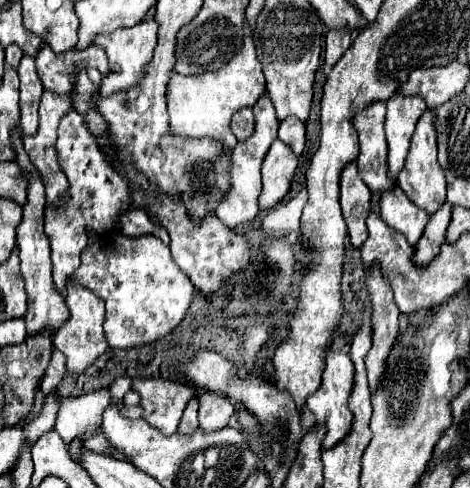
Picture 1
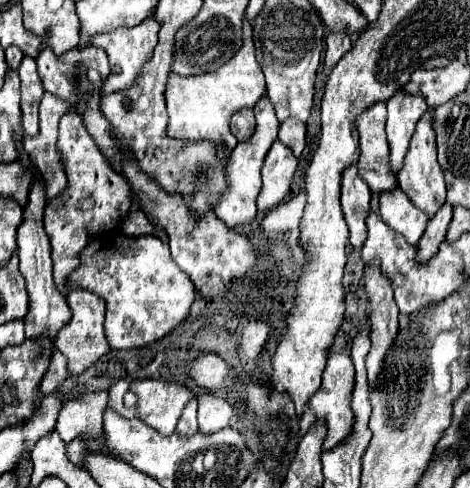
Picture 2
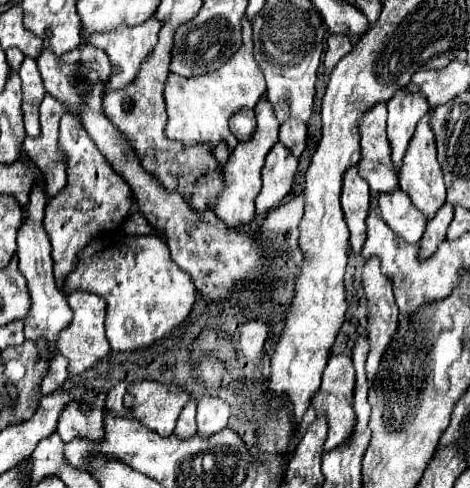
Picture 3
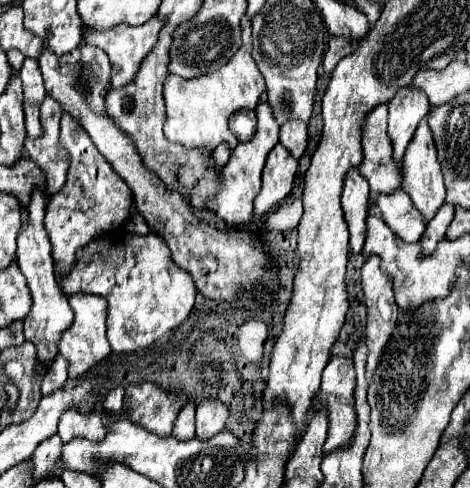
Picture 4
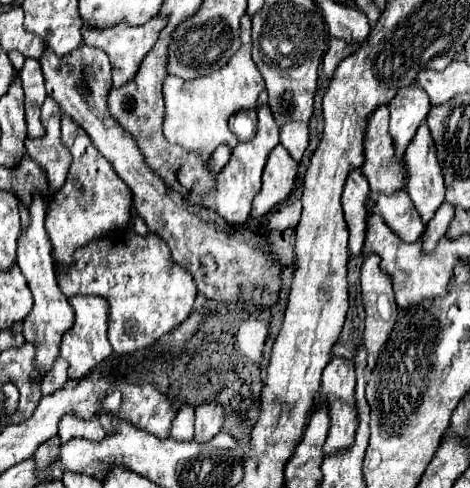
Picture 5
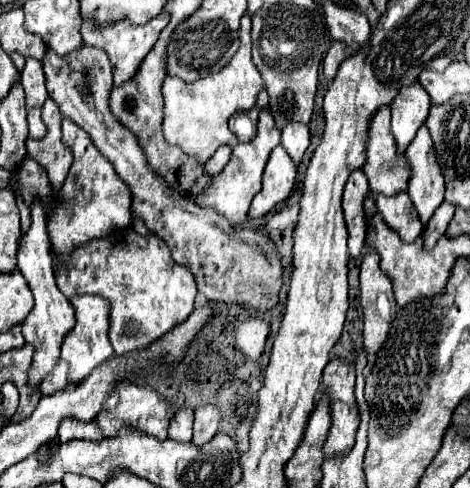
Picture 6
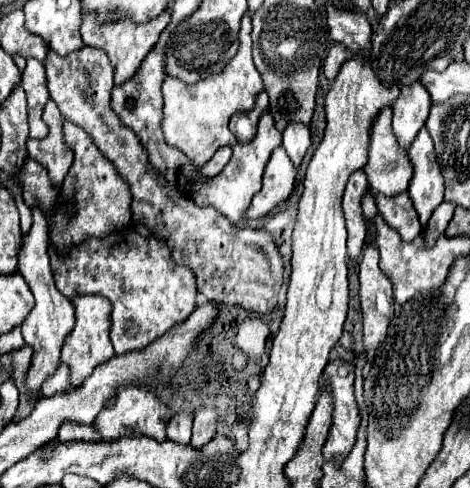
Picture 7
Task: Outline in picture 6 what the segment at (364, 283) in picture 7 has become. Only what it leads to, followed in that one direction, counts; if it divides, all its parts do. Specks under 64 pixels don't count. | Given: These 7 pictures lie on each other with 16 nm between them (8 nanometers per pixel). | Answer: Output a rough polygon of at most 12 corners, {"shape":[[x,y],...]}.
{"shape":[[364,252],[360,296],[368,366],[396,318],[390,278]]}

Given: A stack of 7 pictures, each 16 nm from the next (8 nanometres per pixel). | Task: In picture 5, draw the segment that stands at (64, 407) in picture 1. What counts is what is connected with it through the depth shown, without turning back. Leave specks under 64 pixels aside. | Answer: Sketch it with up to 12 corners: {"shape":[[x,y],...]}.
{"shape":[[74,412],[62,416],[58,436],[101,441],[105,432],[100,412],[80,418]]}

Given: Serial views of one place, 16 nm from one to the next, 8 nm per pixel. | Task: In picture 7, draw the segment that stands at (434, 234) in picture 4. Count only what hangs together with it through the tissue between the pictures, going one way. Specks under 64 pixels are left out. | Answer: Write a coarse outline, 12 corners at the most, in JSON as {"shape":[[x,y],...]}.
{"shape":[[442,202],[434,210],[424,230],[428,248],[448,228],[454,204]]}

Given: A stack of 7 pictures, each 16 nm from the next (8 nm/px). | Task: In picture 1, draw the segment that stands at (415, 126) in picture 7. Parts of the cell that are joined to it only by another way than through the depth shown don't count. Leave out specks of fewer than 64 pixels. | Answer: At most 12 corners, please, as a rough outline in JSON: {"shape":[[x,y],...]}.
{"shape":[[394,94],[384,126],[388,176],[404,170],[414,126],[426,104]]}

